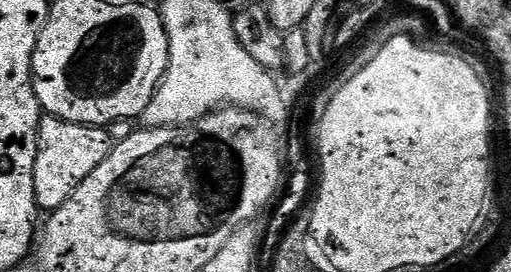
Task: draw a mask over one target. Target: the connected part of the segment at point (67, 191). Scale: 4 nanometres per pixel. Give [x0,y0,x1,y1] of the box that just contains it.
[33,115,113,214]

